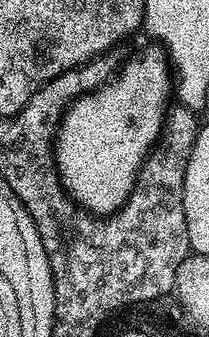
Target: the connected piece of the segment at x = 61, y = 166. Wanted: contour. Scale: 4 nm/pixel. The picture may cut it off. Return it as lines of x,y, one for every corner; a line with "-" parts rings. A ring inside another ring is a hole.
150,44
147,50
139,52
135,58
127,57
123,61
120,69
115,73
114,77
100,87
99,90
93,90
87,94
80,94
71,102
70,107
66,109
66,113
62,115
62,125
57,127
56,137
54,140
54,163
58,166
58,175
62,181
62,188
78,203
79,207
89,210
92,214
105,216
115,214
118,209
128,200
128,196
133,192
134,186
138,183
138,173
150,151
154,149
154,143
158,141
162,135
162,125
166,122
166,115
172,105
172,67
166,57
165,50
157,45

